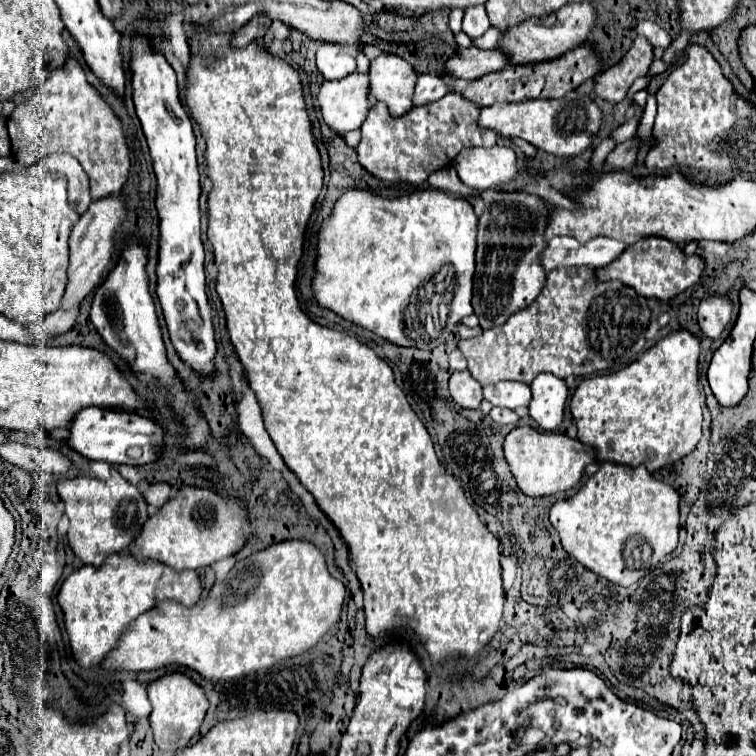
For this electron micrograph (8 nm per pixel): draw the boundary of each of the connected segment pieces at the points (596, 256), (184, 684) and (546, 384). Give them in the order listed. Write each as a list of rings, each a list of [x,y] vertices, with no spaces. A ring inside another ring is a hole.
[[[556,236],[548,242],[546,250],[542,252],[542,264],[546,270],[582,264],[604,268],[606,264],[616,260],[616,256],[622,254],[626,248],[626,242],[608,236],[596,236],[594,240],[588,240],[584,244],[570,236]]]
[[[184,672],[164,674],[148,684],[148,700],[152,704],[150,726],[154,730],[154,742],[162,750],[180,750],[188,744],[188,740],[198,732],[204,714],[208,710],[208,700],[198,682],[194,682]]]
[[[544,372],[532,380],[532,402],[528,410],[542,430],[554,430],[564,420],[566,400],[568,386],[562,378]]]

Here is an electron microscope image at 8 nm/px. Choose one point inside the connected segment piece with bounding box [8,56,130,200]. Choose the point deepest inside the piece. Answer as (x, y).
(67, 114)

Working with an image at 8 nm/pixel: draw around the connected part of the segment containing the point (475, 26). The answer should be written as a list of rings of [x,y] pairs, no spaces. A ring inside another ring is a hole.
[[[470,6],[464,10],[464,20],[462,20],[462,30],[470,38],[480,38],[486,30],[490,28],[490,20],[486,16],[486,8],[480,6]]]

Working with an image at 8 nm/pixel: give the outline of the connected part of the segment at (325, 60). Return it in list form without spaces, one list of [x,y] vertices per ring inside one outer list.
[[[320,44],[316,50],[316,66],[326,80],[340,80],[356,70],[356,60],[336,44]]]

